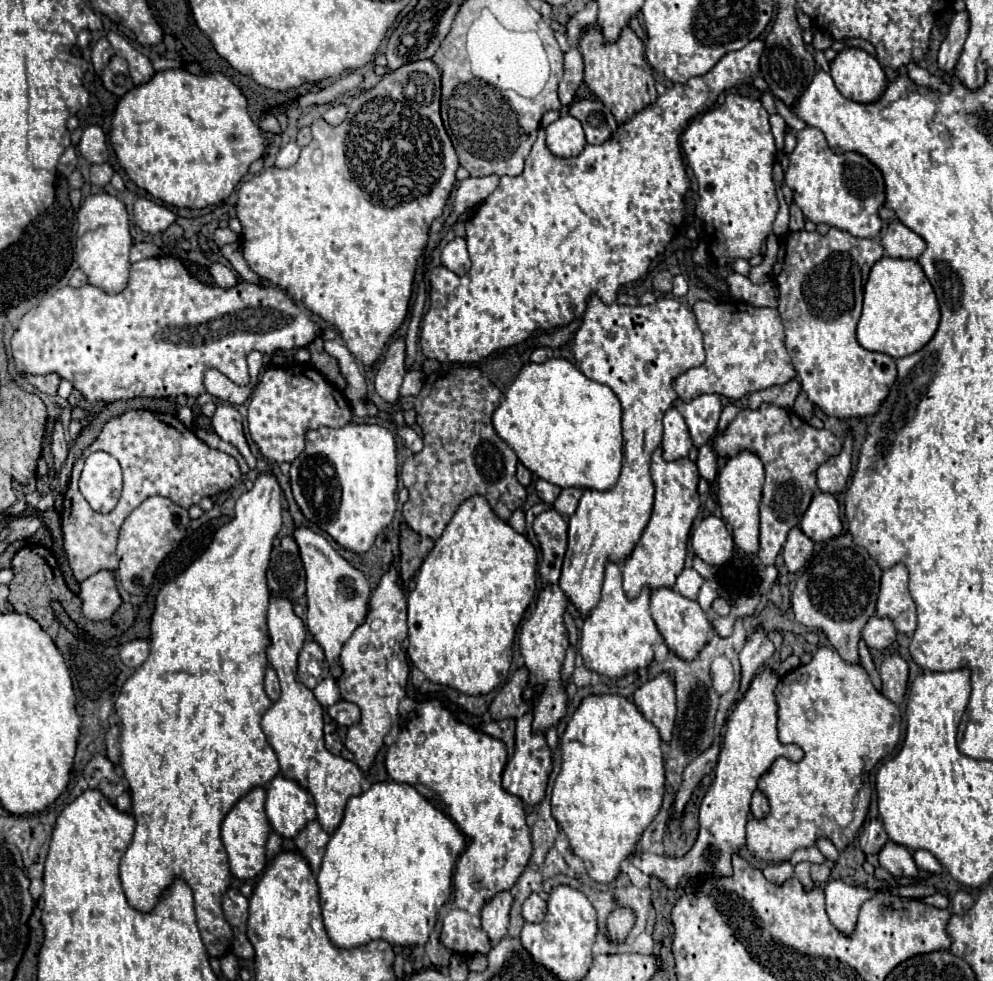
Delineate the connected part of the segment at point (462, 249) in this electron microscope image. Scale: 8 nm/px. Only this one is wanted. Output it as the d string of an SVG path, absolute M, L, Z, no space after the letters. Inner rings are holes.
M454 238L450 240L444 250L442 250L442 264L452 270L456 276L464 276L470 268L470 258L466 250L466 240L464 238Z

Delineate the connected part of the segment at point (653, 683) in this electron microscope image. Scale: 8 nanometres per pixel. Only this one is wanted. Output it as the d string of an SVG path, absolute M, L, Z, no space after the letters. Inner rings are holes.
M660 672L656 678L648 680L634 692L634 704L644 714L646 720L650 720L662 740L670 740L674 718L676 718L675 685L668 672Z

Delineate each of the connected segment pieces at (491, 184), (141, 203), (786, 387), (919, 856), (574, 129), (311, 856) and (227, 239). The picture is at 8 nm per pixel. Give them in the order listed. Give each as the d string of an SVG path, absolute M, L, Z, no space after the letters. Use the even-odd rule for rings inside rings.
M484 176L484 178L466 178L456 186L456 198L454 198L454 212L446 220L446 224L454 224L456 218L484 202L498 186L498 176Z
M138 198L134 202L134 222L140 230L148 234L164 232L170 224L174 224L176 216L170 208L156 204L150 198Z
M790 380L788 384L772 386L772 388L754 392L754 394L748 398L748 408L756 410L756 408L760 408L762 402L766 402L766 404L774 404L774 406L788 408L788 410L790 410L790 408L794 406L794 402L796 402L798 392L800 392L800 384L798 384L798 380Z
M914 850L912 856L914 856L914 862L918 864L920 870L930 872L930 874L942 874L942 864L938 862L938 858L932 852L928 852L928 850Z
M562 114L546 128L546 144L548 150L558 158L578 156L586 146L580 122L568 114Z
M316 820L308 822L304 826L304 830L300 830L300 834L294 838L294 844L300 850L300 854L308 860L308 864L312 864L310 868L314 874L318 874L318 870L320 870L320 862L322 862L328 840L330 840L330 836L320 828L320 824Z
M218 228L216 232L214 232L214 244L218 246L218 248L222 248L224 244L232 244L232 242L236 242L238 240L238 236L230 230L230 228Z

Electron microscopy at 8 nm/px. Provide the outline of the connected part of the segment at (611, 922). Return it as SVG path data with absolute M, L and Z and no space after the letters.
M616 908L610 912L608 920L606 920L606 930L608 930L608 944L610 946L618 946L626 940L626 936L630 934L630 930L634 928L636 922L636 914L632 912L632 908Z

